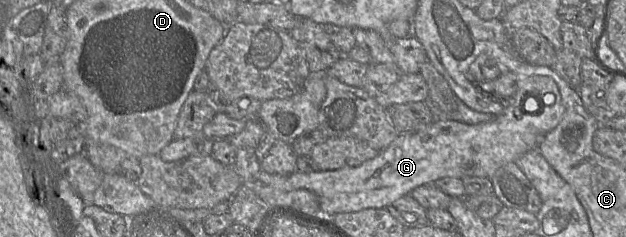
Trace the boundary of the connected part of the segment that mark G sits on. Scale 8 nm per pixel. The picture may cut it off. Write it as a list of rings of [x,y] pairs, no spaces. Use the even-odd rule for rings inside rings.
[[[516,73],[502,76],[513,81],[514,95],[508,101],[501,101],[504,103],[502,112],[490,122],[468,125],[455,120],[434,120],[418,131],[398,134],[378,155],[359,166],[310,173],[295,171],[289,175],[270,174],[260,170],[257,182],[282,191],[312,191],[318,198],[321,214],[331,217],[337,213],[387,208],[415,188],[434,184],[445,177],[490,179],[500,167],[516,162],[525,153],[536,150],[546,134],[560,123],[565,112],[558,86],[551,78],[528,77]],[[547,93],[555,96],[555,102],[551,106],[541,106],[538,111],[538,102]]]

